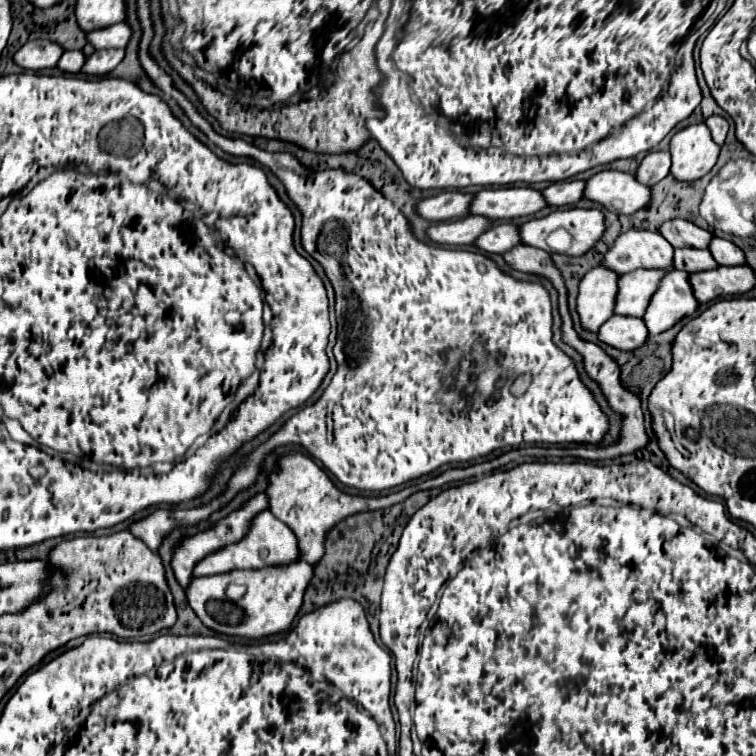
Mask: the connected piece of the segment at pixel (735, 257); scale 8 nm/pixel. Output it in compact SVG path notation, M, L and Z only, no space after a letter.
M712 238L708 250L712 252L712 256L718 264L722 264L722 262L742 262L744 264L744 252L726 238Z

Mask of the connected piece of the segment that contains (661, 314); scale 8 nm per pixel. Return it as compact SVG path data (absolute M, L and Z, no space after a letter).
M672 270L666 278L662 278L660 288L652 296L644 322L650 336L654 336L672 328L678 320L692 316L696 308L698 300L694 298L688 274L682 270Z

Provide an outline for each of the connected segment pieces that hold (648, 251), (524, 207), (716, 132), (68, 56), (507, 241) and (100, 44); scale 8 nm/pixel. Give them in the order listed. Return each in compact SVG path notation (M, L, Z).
M628 230L620 234L604 256L604 266L626 274L634 268L666 268L672 264L674 248L660 232Z
M526 186L512 188L492 188L476 194L472 204L472 214L488 216L492 220L510 220L520 216L530 216L548 206L542 192Z
M710 116L710 118L706 118L706 126L710 128L714 142L722 146L724 138L728 134L728 122L726 122L726 118L722 118L722 116Z
M66 50L62 54L60 62L58 62L58 68L64 70L64 72L70 72L70 74L78 74L82 70L84 62L86 62L84 52L80 52L80 50Z
M498 224L492 226L488 232L484 232L478 240L476 246L482 248L484 252L494 252L494 254L506 254L514 246L522 244L520 240L520 228L516 224Z
M122 22L122 24L114 24L110 28L102 28L102 30L94 30L88 34L90 42L94 44L96 50L104 50L104 48L126 48L130 38L132 38L132 28Z

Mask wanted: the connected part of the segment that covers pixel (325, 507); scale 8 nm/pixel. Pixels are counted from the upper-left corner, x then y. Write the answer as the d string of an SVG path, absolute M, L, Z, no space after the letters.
M292 452L292 454L288 454L288 456L284 456L280 460L280 470L276 474L272 474L270 486L268 486L266 494L270 496L270 510L274 512L274 516L278 520L286 522L292 528L292 532L296 534L298 546L300 546L300 560L320 562L320 558L324 556L324 550L326 550L324 548L326 534L336 524L340 524L344 518L348 518L352 514L358 514L358 512L366 512L366 510L388 508L388 506L394 506L394 504L402 502L410 494L433 488L441 488L444 484L448 484L448 482L456 482L456 480L464 480L464 478L469 478L469 467L450 468L446 472L438 474L436 478L428 478L398 492L380 496L380 498L362 498L362 496L350 496L350 494L340 492L332 484L332 480L328 478L328 474L316 462L312 462L308 456L304 456L300 452Z

